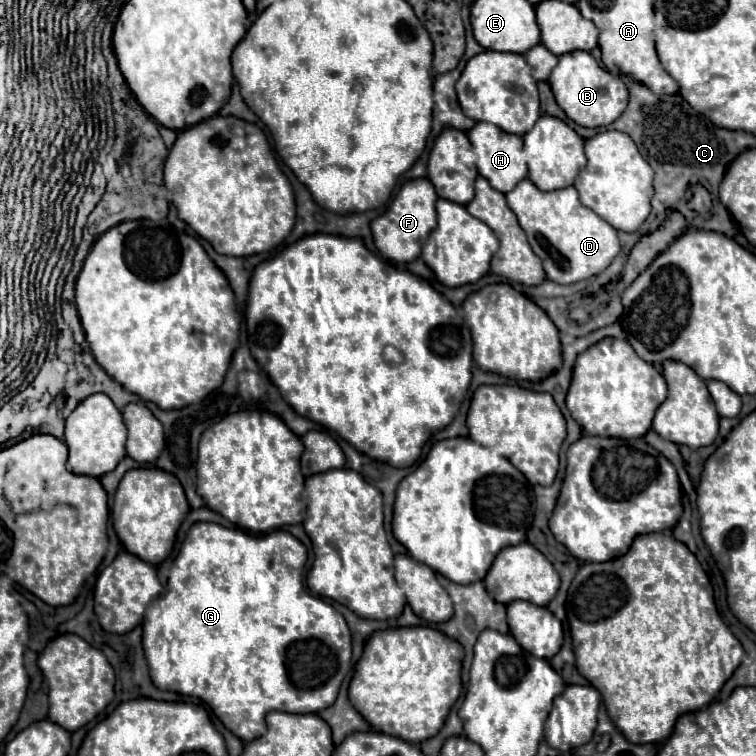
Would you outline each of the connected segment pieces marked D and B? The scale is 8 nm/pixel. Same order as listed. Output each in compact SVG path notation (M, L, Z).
M529 178L521 180L505 194L519 226L527 234L531 250L541 258L545 274L557 284L573 284L601 274L621 252L617 230L585 208L573 186L553 192L541 192Z
M577 50L559 56L559 64L553 68L549 84L561 110L567 114L569 120L573 120L579 126L587 128L609 126L627 108L627 98L629 98L627 86L617 76L603 70L589 52Z

